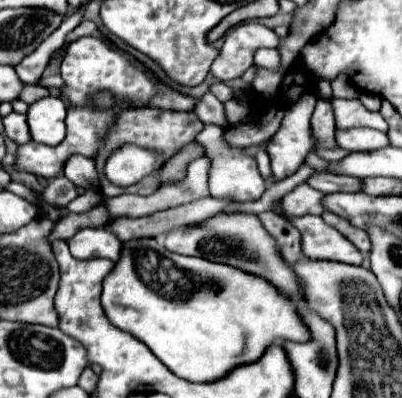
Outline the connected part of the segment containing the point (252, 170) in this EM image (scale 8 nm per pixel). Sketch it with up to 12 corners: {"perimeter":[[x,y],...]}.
{"perimeter":[[222,127],[196,141],[212,159],[210,195],[258,199],[266,183],[252,153],[232,149]]}

